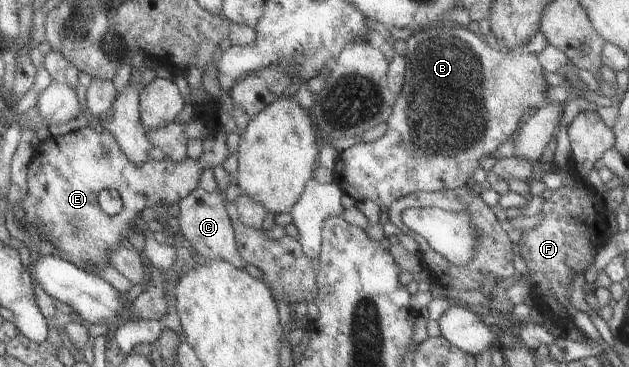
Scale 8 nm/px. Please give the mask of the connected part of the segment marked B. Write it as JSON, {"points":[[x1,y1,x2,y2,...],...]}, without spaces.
{"points":[[432,25,426,29,420,29,414,32,406,41,406,51,403,55,405,59,405,78,400,93,395,98,395,104,392,106,391,114,388,116,388,128,384,135,372,143,358,143,339,153,336,165,333,168,334,182,336,182,343,193,347,193,356,202,362,202,370,199,380,207,389,207,397,199,406,197,411,193,431,192,434,190,451,190,461,188,467,182,472,180,474,171,480,167,480,158,488,156,492,151,496,151,500,145,510,139,514,133,518,122,528,109,532,107,540,108,545,104,544,92,552,87,542,77,540,70,543,68,536,54,530,52,526,46,516,48,493,47,485,44,473,32,461,25]]}

